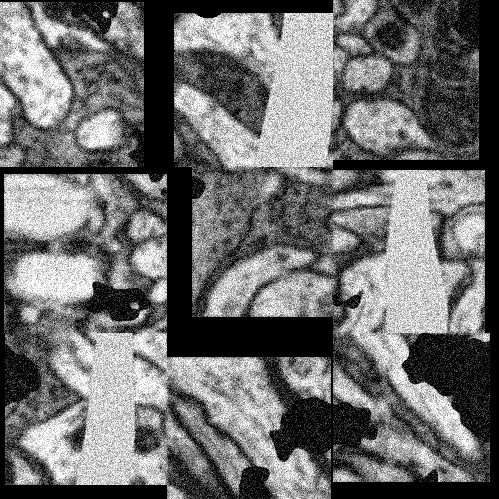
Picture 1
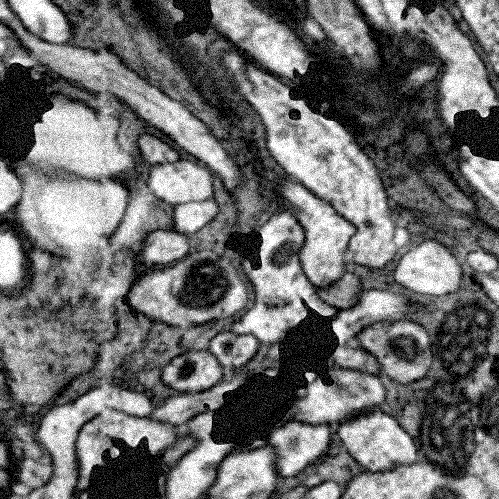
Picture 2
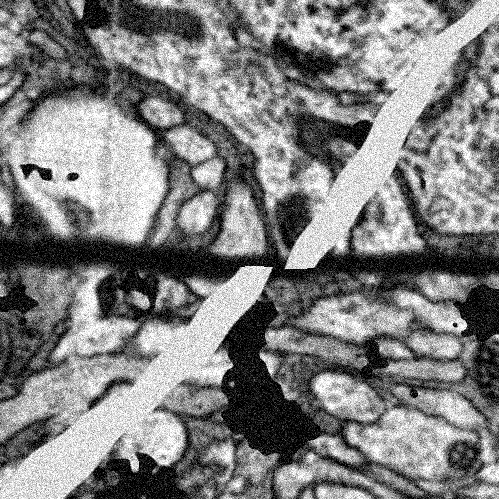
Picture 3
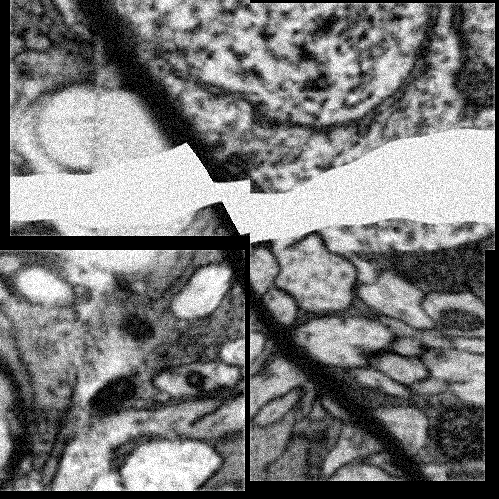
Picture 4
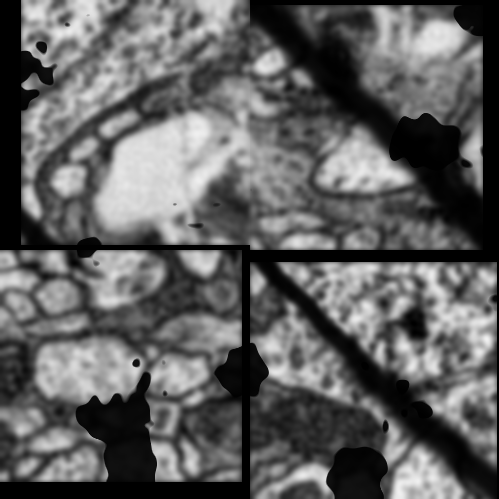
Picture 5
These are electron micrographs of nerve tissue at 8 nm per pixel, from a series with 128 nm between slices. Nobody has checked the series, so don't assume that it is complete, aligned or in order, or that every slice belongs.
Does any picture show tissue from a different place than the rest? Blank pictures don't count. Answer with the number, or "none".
none

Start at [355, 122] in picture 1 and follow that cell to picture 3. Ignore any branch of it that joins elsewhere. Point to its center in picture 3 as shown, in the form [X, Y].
[345, 397]

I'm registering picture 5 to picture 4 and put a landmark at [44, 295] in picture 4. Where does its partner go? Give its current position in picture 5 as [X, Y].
[450, 43]

